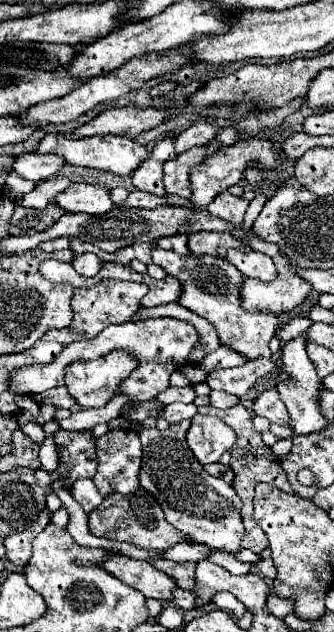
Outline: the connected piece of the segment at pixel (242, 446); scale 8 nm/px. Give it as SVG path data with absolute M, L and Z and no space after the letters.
M238 403L238 405L230 407L230 409L224 409L224 411L222 411L222 409L214 409L212 405L206 405L206 407L198 407L198 413L220 417L220 419L222 419L224 423L228 423L228 425L236 431L236 435L238 435L236 445L232 447L230 467L234 469L234 483L232 483L232 487L236 489L236 493L240 495L240 499L242 499L242 503L244 503L244 507L242 507L242 519L244 519L246 535L244 535L244 539L242 539L242 547L244 547L244 549L250 549L250 551L254 551L254 553L260 555L260 551L264 551L264 549L268 547L268 537L264 537L264 531L258 527L258 524L253 519L255 487L256 483L266 481L266 483L270 483L270 485L278 485L278 489L284 489L284 491L288 491L288 493L294 493L294 491L292 491L292 485L288 483L286 473L284 473L284 469L282 469L282 461L270 451L270 447L266 447L266 445L262 443L262 435L260 435L260 431L254 429L254 425L252 425L252 415L250 415L250 411L248 411L242 403Z

